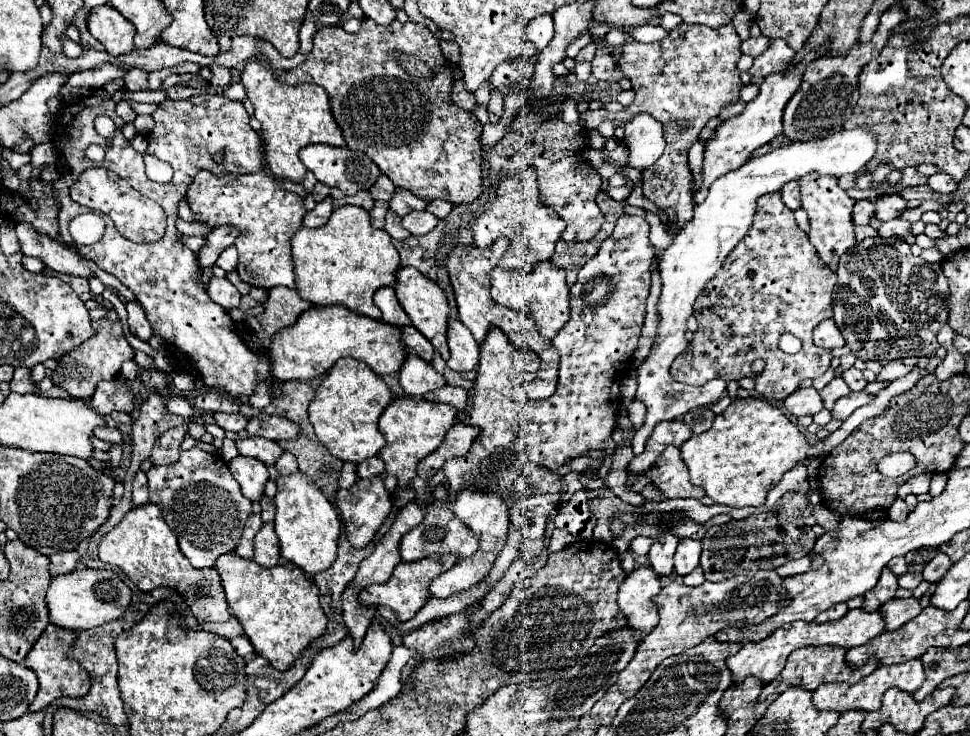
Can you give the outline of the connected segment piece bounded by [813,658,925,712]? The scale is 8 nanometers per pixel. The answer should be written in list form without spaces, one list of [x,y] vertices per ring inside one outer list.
[[[919,658],[901,662],[901,664],[881,664],[875,672],[871,672],[865,680],[859,680],[857,684],[847,684],[847,682],[827,682],[821,684],[815,692],[813,692],[813,704],[819,710],[835,710],[835,712],[847,712],[847,710],[879,710],[881,708],[881,700],[887,688],[897,686],[905,692],[915,692],[921,684],[925,682],[925,668],[921,664]]]

